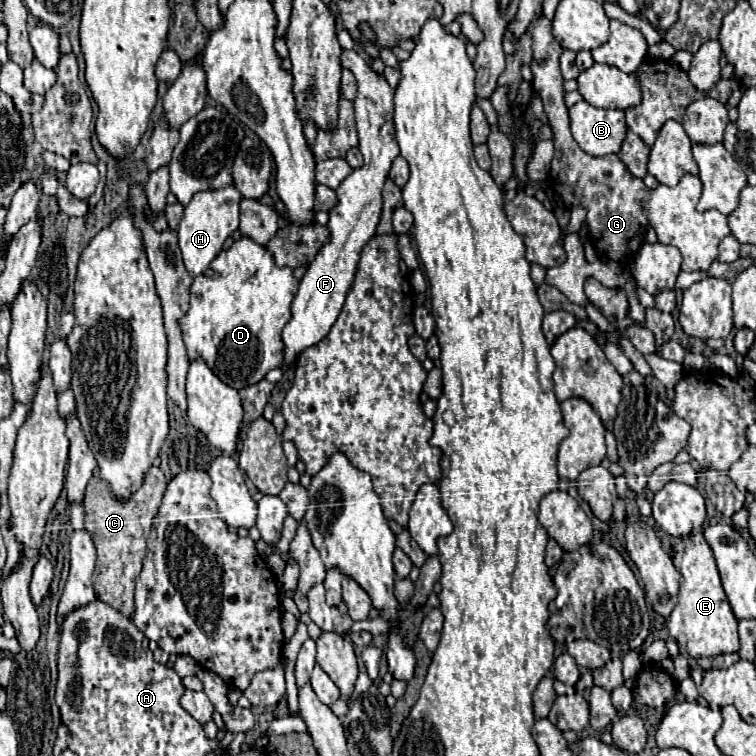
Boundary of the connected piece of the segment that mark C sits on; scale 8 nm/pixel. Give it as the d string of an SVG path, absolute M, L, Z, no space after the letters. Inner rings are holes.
M152 466L144 476L140 490L136 490L128 500L120 502L98 474L94 474L86 486L84 496L84 526L94 540L98 560L94 570L94 590L98 600L122 612L126 618L134 614L134 580L142 570L142 562L146 558L146 540L148 530L152 528L152 518L158 514L158 506L166 492L166 476L158 466Z

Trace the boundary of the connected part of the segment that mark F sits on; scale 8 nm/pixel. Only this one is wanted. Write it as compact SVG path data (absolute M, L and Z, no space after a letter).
M344 50L340 56L344 68L350 68L358 80L358 96L354 100L356 126L360 136L360 152L364 156L364 166L354 170L336 190L338 204L330 210L328 230L330 242L320 250L316 260L308 266L308 272L300 280L298 294L292 302L292 320L284 326L284 364L292 366L302 350L318 344L336 322L344 298L352 286L354 272L360 260L360 250L374 238L376 224L380 222L382 210L382 186L388 178L388 170L394 158L400 154L396 140L392 138L392 98L394 92L384 76L378 76L354 50Z

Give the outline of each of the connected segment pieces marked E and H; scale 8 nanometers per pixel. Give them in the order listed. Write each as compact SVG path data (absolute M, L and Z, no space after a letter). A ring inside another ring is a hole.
M702 532L690 534L688 538L680 538L674 544L672 550L672 562L682 574L680 580L680 596L678 606L672 610L666 630L668 634L678 642L680 648L684 648L692 658L702 656L718 656L718 654L730 654L738 652L738 620L732 614L732 608L726 600L726 594L720 584L718 568L714 562L714 554L704 540Z
M228 186L220 190L208 190L208 192L194 194L190 204L184 208L184 218L180 220L176 234L178 234L178 246L182 252L182 260L190 276L200 276L200 274L210 276L210 278L216 276L216 272L210 272L210 264L222 250L222 244L226 242L226 238L234 230L238 230L240 200L242 200L242 194L234 186Z

